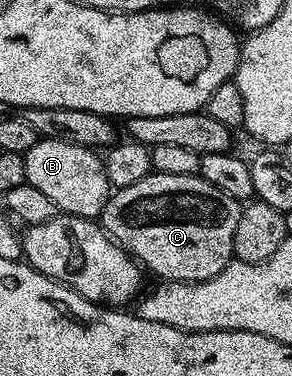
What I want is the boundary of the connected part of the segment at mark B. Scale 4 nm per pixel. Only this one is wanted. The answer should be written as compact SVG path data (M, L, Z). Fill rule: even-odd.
M38 138L23 157L25 180L39 188L39 192L45 193L61 214L73 214L77 218L90 220L100 219L103 208L109 203L111 187L102 155L97 150L88 150L86 146L58 138Z

